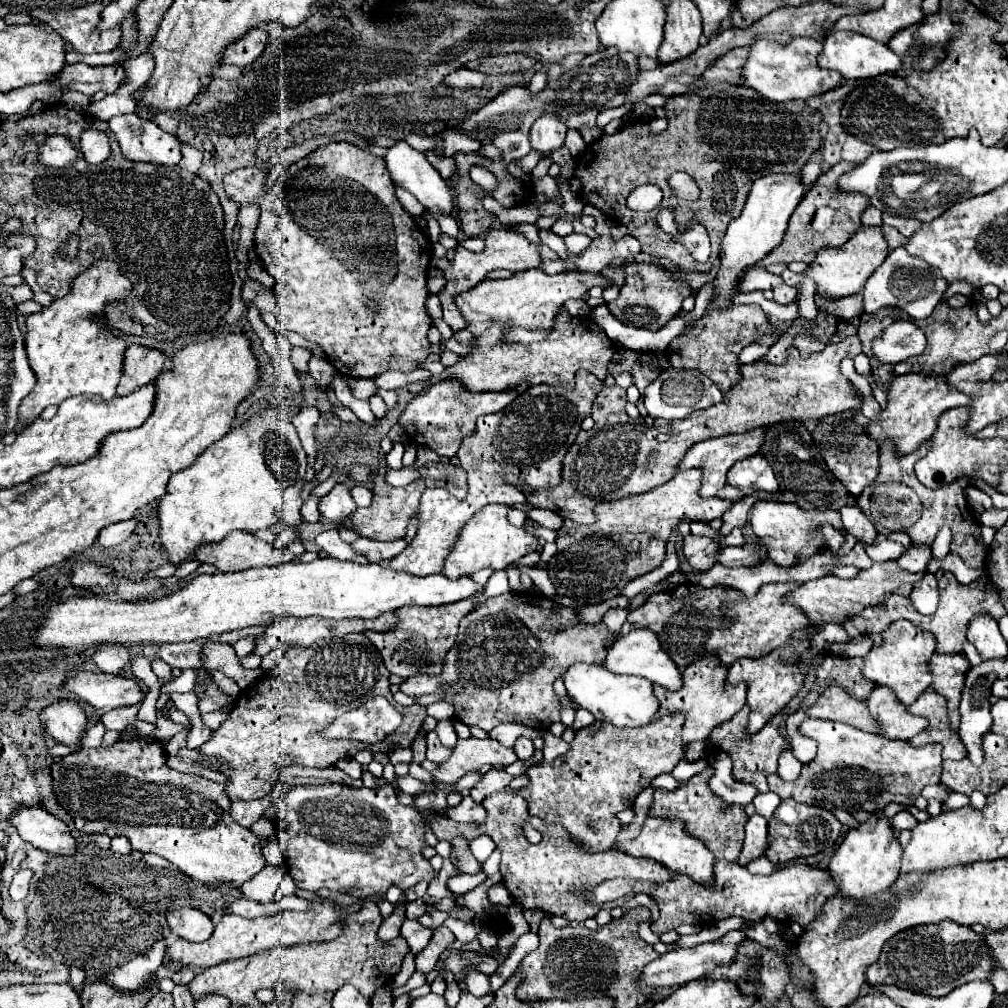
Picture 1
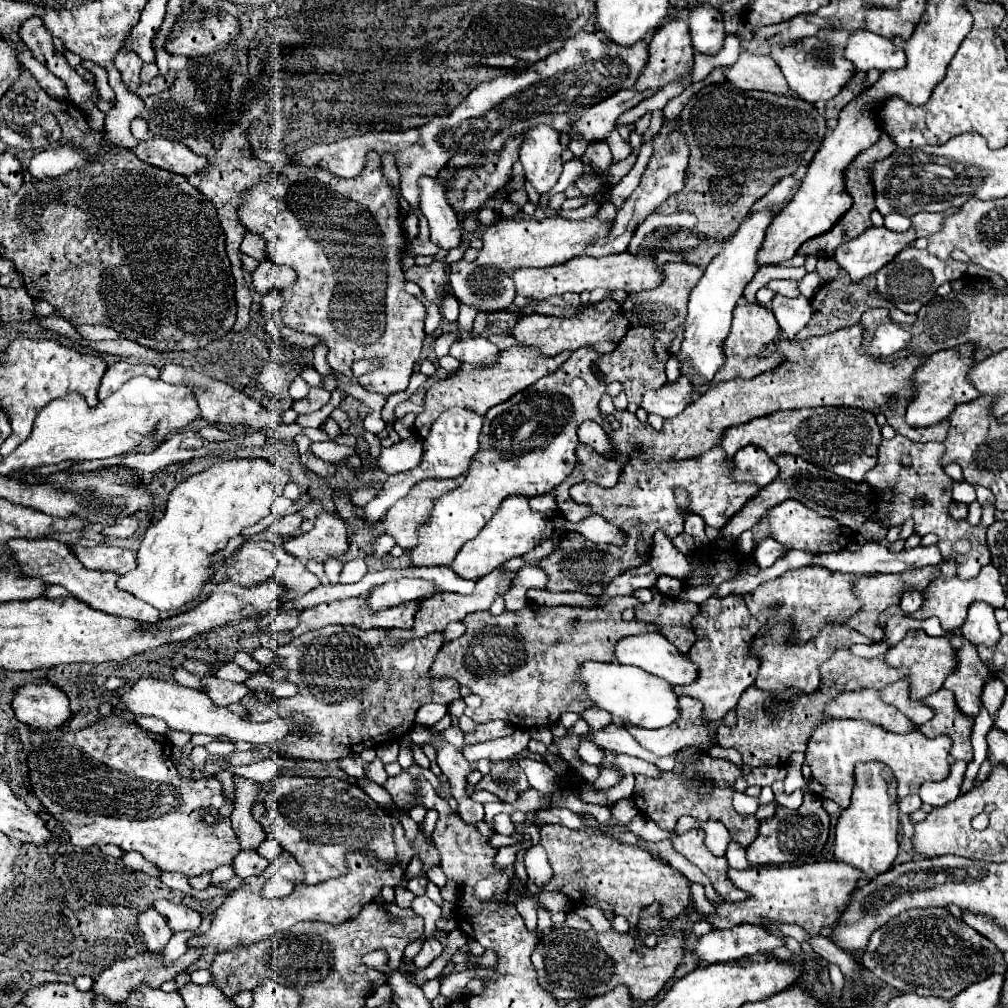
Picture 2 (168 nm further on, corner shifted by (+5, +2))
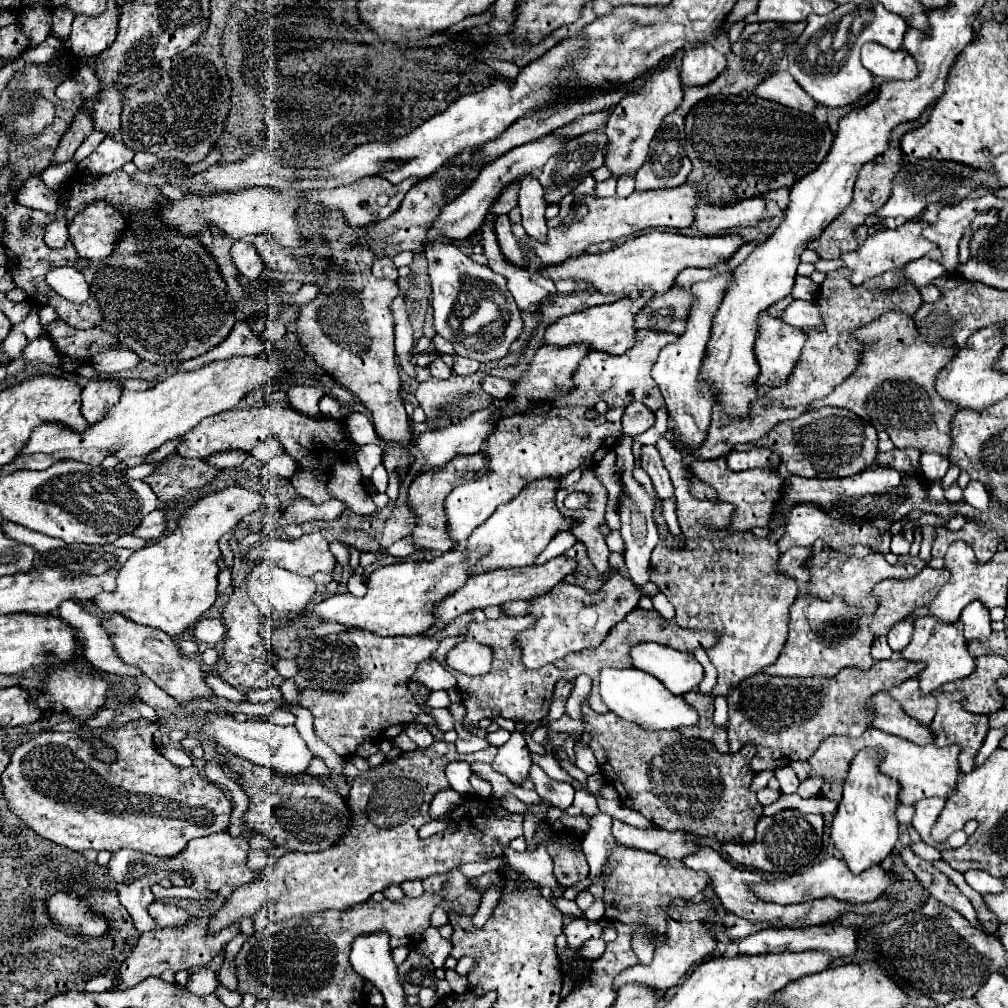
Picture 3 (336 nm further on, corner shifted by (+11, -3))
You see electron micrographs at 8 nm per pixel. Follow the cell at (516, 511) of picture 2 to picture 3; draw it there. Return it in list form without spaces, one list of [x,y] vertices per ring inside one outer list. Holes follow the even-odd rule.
[[[540,479],[532,481],[530,487],[526,487],[516,499],[512,499],[506,505],[500,505],[492,517],[488,517],[468,539],[466,549],[476,549],[480,545],[490,547],[490,553],[480,559],[476,565],[476,571],[492,571],[500,567],[526,567],[534,565],[536,557],[546,549],[546,545],[554,539],[556,533],[568,531],[576,525],[574,519],[564,517],[556,503],[556,491],[560,489],[560,479]]]

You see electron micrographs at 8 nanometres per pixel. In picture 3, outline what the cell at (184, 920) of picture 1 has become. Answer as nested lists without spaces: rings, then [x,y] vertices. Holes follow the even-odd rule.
[[[152,901],[148,905],[148,913],[160,927],[178,927],[178,925],[184,925],[188,921],[188,913],[172,903]]]

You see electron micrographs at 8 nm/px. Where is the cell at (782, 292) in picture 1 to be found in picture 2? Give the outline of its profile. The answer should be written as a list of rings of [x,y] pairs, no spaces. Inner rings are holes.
[[[776,294],[770,304],[772,304],[772,312],[774,312],[780,328],[788,334],[788,340],[792,340],[794,334],[800,332],[812,316],[810,300],[806,300],[804,296],[786,298],[786,296]]]

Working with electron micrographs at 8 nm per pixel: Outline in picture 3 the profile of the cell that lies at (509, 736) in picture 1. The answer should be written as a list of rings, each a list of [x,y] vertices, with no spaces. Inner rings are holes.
[[[423,706],[425,713],[435,719],[435,725],[442,731],[447,732],[454,729],[454,720],[448,708],[431,708]]]

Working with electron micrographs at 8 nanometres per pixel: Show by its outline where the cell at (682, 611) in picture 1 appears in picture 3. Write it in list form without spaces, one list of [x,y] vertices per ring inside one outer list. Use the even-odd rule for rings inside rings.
[[[822,549],[820,553],[816,553],[810,561],[808,561],[810,573],[812,573],[812,581],[808,583],[808,593],[820,595],[824,599],[832,599],[832,597],[844,597],[848,605],[852,607],[860,607],[864,609],[866,615],[872,615],[876,611],[876,597],[872,595],[872,587],[888,577],[898,577],[898,579],[912,579],[918,571],[922,571],[926,567],[924,561],[912,557],[912,563],[896,563],[890,565],[884,555],[874,553],[874,555],[866,555],[866,557],[848,557],[836,551],[828,551]]]

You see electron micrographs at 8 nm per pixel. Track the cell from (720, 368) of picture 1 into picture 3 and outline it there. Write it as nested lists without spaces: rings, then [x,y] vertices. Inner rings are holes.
[[[764,313],[760,317],[760,333],[754,347],[760,363],[758,385],[780,387],[788,383],[806,339],[808,337],[804,331]]]

